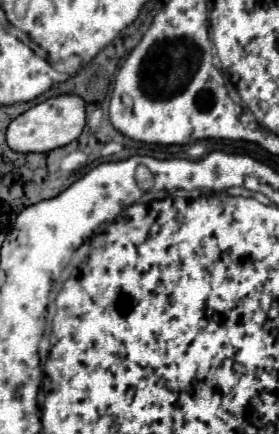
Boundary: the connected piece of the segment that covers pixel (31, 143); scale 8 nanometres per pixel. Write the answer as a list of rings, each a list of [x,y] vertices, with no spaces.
[[[60,94],[34,104],[24,114],[14,118],[6,132],[6,142],[16,152],[50,152],[66,146],[82,134],[86,122],[86,102],[76,94]]]

